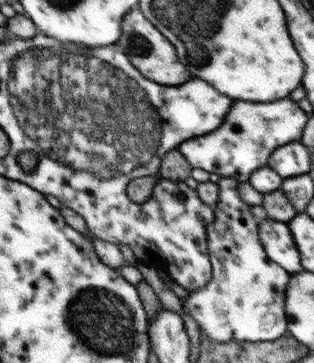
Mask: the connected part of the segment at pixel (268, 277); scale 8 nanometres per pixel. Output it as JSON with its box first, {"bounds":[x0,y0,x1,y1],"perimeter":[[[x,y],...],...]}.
{"bounds":[181,177,293,340],"perimeter":[[[220,177],[217,183],[219,198],[212,206],[215,219],[206,226],[211,280],[182,298],[181,305],[191,320],[196,320],[199,330],[213,340],[277,340],[287,332],[285,296],[293,274],[267,257],[259,239],[259,223],[251,213],[252,206],[241,199],[239,183],[231,177]]]}

